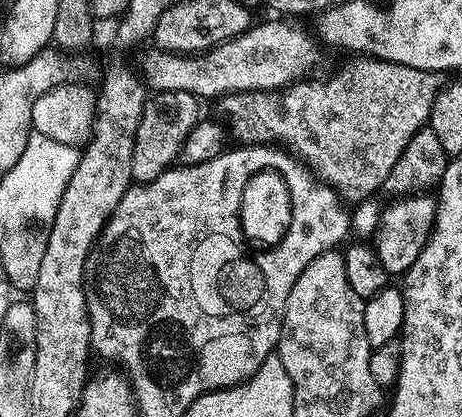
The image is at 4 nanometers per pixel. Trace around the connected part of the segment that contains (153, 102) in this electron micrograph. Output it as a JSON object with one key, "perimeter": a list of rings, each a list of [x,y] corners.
{"perimeter":[[[156,91],[148,98],[133,141],[131,177],[135,183],[148,183],[168,170],[178,156],[185,137],[189,137],[191,130],[201,122],[199,106],[201,103],[197,96],[184,91]]]}

